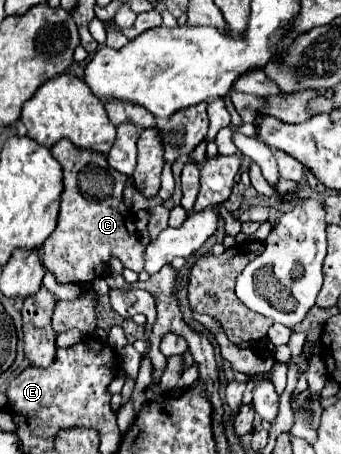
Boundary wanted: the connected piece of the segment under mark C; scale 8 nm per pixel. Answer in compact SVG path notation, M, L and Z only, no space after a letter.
M65 138L57 142L51 152L63 166L65 188L61 194L57 228L39 250L45 268L57 278L59 284L79 286L105 276L111 258L119 258L125 268L135 272L135 250L145 250L145 246L135 246L135 242L139 242L135 216L123 202L123 190L129 178L107 166L105 154L79 150Z

